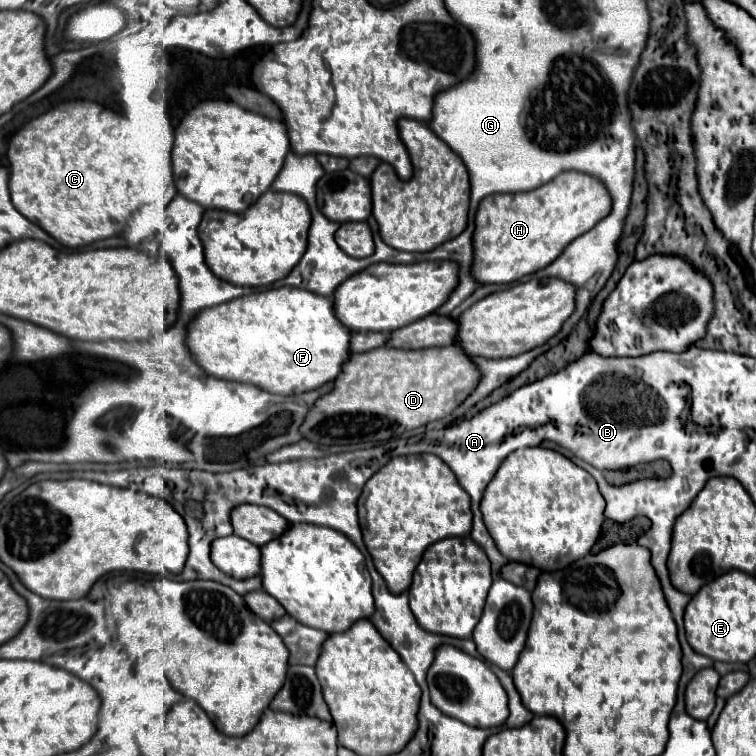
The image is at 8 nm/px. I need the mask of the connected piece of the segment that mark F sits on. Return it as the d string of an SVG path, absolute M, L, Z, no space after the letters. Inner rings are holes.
M283 286L199 312L187 328L185 344L205 374L289 396L335 380L349 354L349 330L335 318L331 298Z

